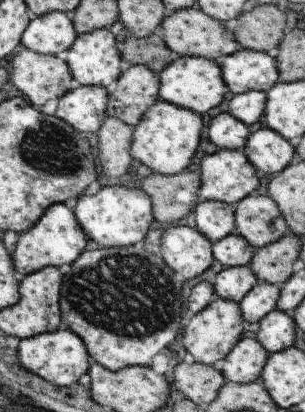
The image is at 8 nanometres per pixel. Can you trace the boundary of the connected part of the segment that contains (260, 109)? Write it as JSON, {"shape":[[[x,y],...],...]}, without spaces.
{"shape":[[[250,91],[235,95],[230,102],[228,102],[228,112],[242,120],[244,124],[250,126],[260,120],[266,112],[267,92],[264,91]]]}

